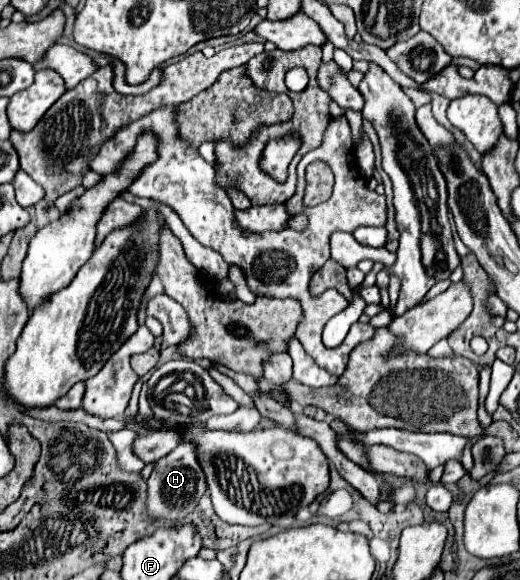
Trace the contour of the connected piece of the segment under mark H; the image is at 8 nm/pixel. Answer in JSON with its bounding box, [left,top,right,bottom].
[146,443,208,523]

